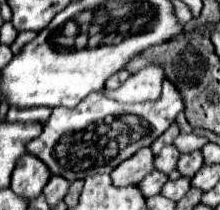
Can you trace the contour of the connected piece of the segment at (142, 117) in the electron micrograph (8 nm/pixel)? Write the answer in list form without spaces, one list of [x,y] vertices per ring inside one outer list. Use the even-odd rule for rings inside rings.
[[[164,81],[162,97],[154,103],[124,105],[108,99],[104,93],[90,93],[74,109],[54,109],[50,119],[44,123],[42,135],[28,143],[28,153],[46,161],[52,175],[62,175],[70,183],[76,179],[86,179],[86,175],[110,173],[120,161],[126,161],[138,149],[150,147],[154,139],[170,127],[172,119],[180,111],[182,97],[170,81]],[[112,117],[120,119],[122,125],[112,127]]]

